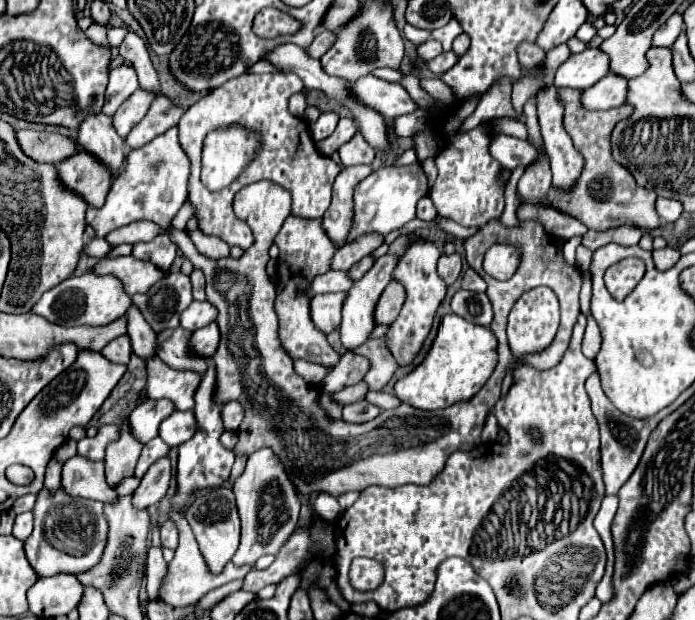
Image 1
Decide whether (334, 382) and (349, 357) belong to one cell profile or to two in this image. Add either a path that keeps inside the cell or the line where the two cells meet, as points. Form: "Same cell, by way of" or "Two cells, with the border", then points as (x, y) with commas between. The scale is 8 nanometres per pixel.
Same cell, by way of (340, 370)

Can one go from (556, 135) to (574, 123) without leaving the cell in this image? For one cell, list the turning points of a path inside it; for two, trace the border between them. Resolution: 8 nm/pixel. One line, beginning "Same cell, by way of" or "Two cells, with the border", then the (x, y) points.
Two cells, with the border (552, 184), (560, 188), (569, 188), (581, 174), (584, 165), (582, 155), (575, 149), (572, 139), (563, 127), (562, 103), (558, 102), (556, 88)

